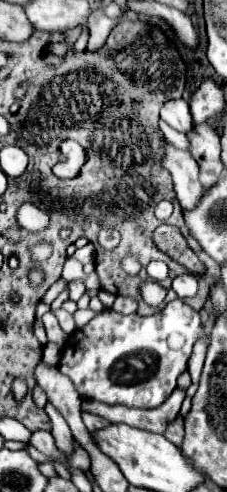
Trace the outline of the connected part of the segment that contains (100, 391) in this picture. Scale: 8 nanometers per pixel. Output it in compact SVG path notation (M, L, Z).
M182 299L170 301L150 317L140 317L138 313L120 315L114 309L106 309L68 337L58 369L72 379L76 391L86 399L156 409L176 389L176 379L186 371L192 345L202 331L200 313Z

